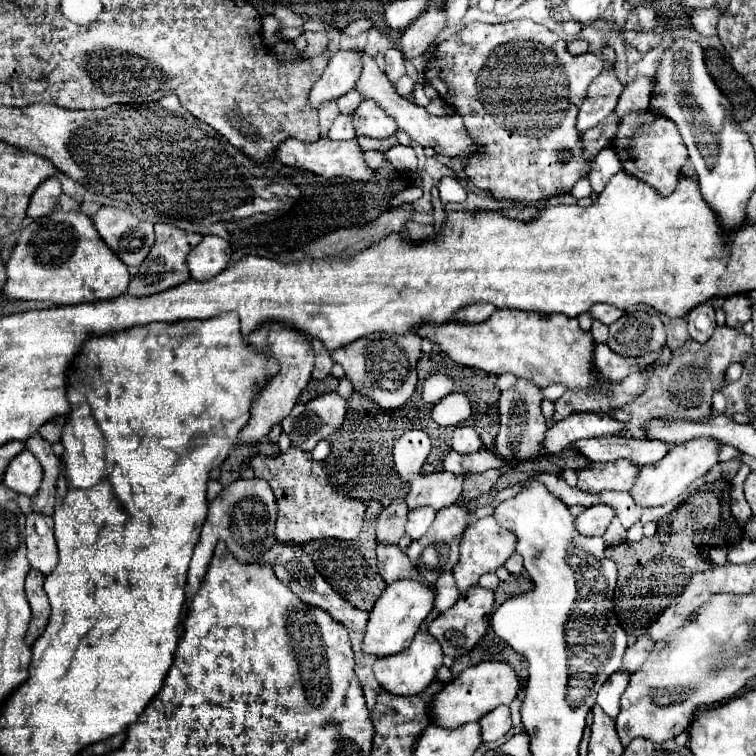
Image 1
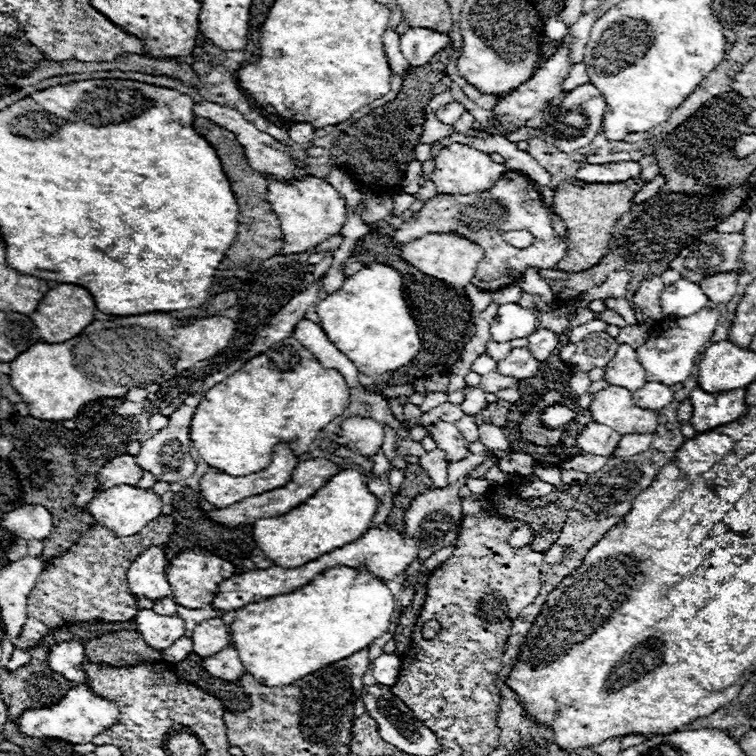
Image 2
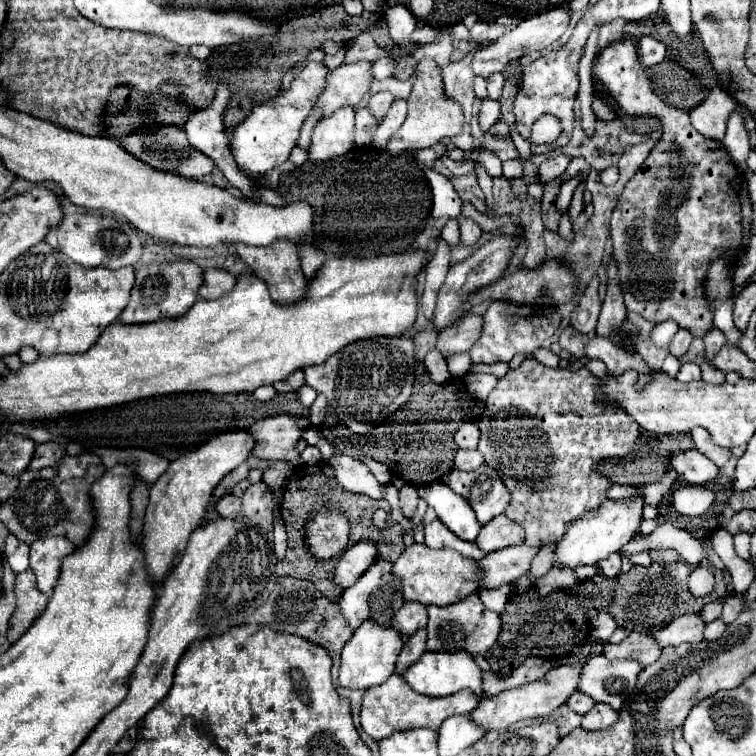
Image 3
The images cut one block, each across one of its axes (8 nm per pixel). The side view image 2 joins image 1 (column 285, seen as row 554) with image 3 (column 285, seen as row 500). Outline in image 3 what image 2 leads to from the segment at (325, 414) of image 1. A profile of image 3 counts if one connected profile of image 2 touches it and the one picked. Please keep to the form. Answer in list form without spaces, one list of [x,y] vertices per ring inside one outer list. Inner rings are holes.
[[[288,412],[258,420],[248,430],[258,440],[252,454],[262,460],[288,460],[294,466],[300,466],[302,458],[296,444],[302,440],[306,428],[310,428],[308,418],[298,418]]]

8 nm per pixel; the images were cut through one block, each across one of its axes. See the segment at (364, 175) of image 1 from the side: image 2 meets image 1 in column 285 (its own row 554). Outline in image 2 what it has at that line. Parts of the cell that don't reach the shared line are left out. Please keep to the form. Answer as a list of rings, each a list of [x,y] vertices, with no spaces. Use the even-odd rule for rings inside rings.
[[[152,546],[138,556],[128,570],[128,588],[136,598],[148,598],[152,602],[172,594],[166,580],[166,556],[164,548]]]

